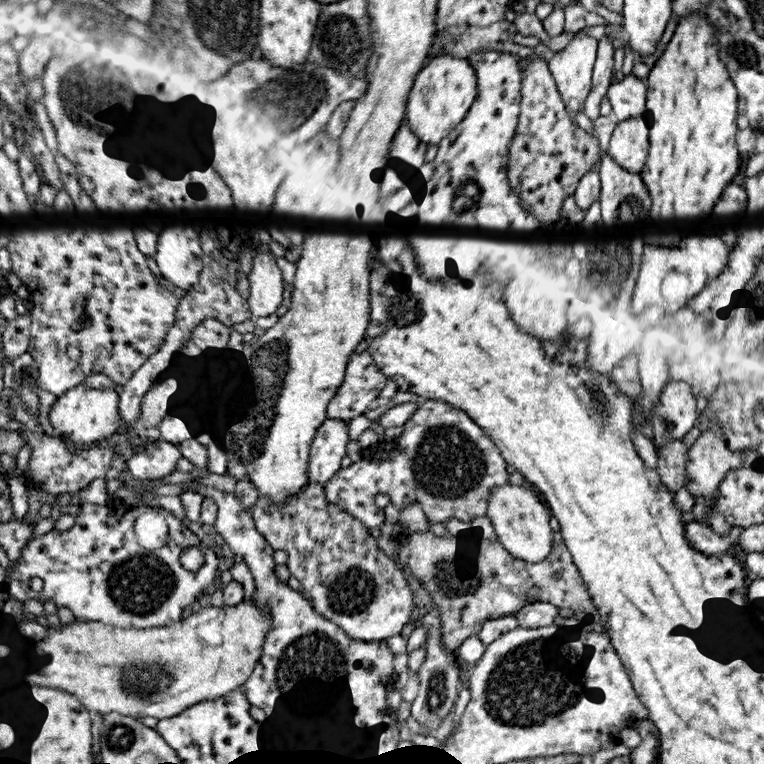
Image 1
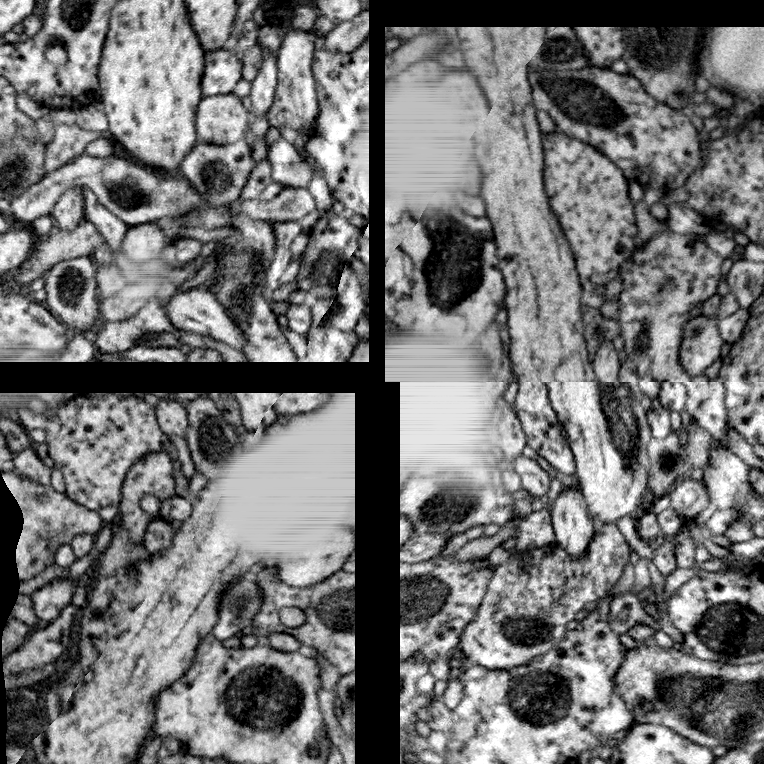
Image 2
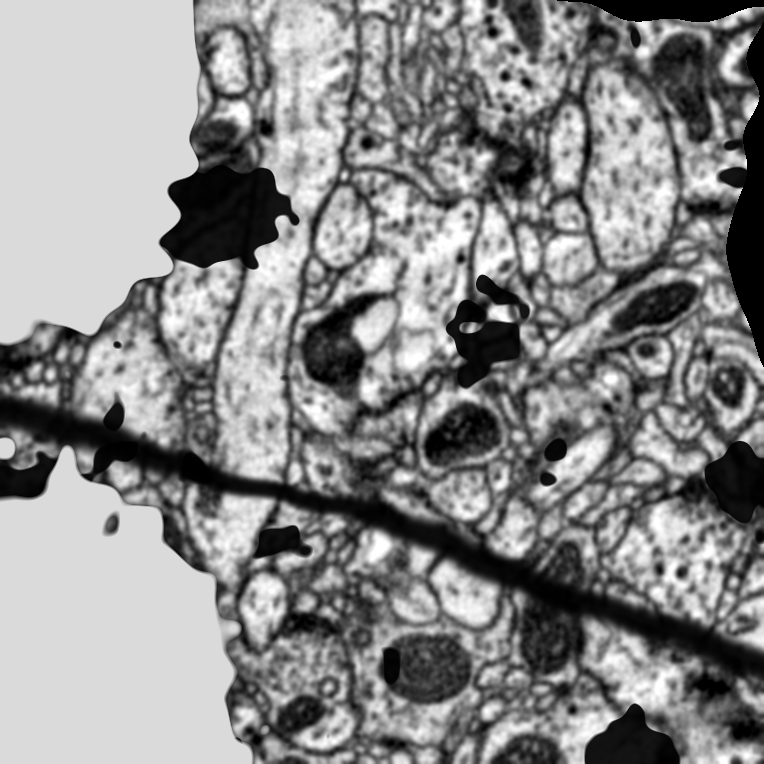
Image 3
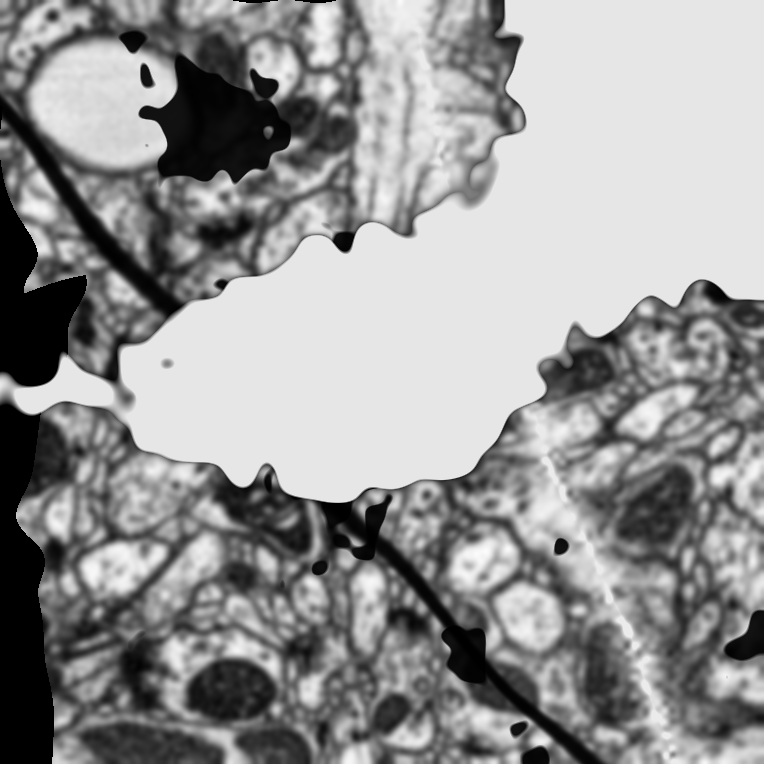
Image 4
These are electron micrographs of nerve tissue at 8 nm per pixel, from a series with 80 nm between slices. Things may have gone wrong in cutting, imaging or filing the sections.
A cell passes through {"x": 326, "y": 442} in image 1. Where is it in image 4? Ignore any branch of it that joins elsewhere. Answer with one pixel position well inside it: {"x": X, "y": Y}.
{"x": 369, "y": 593}

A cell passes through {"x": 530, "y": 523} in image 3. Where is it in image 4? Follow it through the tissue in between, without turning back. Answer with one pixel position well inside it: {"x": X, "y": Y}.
{"x": 596, "y": 471}

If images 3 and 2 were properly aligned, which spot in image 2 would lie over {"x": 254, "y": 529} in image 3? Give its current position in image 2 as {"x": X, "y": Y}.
{"x": 583, "y": 455}

